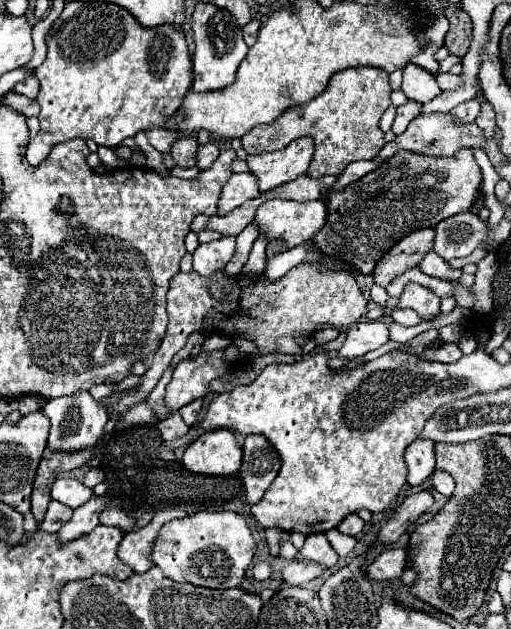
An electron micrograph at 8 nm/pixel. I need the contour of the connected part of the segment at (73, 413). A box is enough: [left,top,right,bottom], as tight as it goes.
[43,389,109,451]

